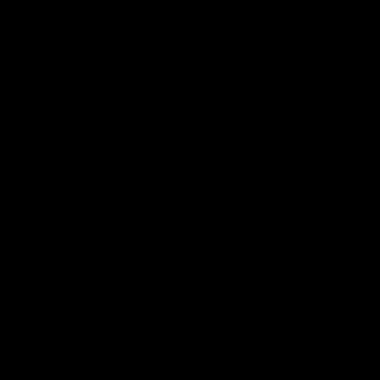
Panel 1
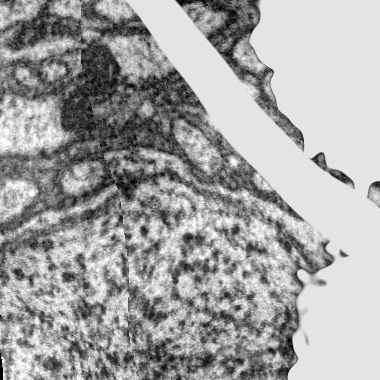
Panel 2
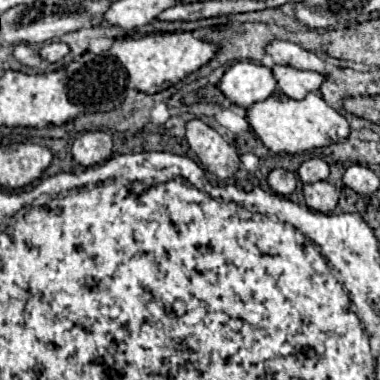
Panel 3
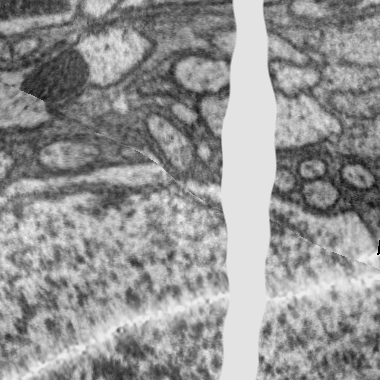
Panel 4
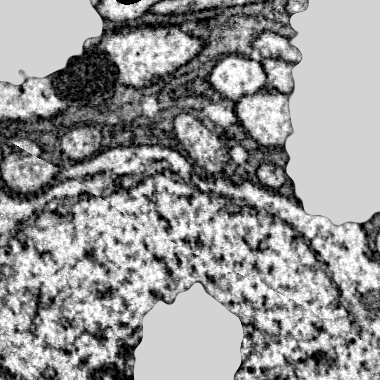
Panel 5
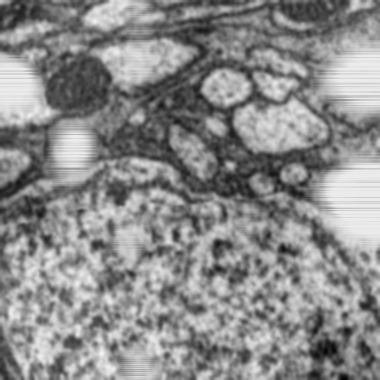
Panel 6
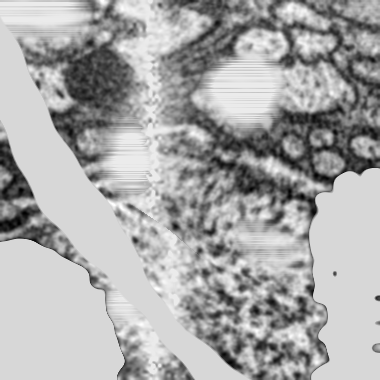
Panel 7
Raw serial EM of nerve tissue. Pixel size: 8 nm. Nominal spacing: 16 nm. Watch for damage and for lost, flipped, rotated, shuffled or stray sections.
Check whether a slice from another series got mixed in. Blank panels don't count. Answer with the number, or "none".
none

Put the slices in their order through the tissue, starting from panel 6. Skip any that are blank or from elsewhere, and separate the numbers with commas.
6, 2, 3, 5, 7, 4

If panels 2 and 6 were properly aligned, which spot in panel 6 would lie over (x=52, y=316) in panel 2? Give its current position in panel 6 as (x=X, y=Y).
(x=73, y=292)

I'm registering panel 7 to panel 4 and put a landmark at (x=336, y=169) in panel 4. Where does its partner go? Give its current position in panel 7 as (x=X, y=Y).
(x=345, y=139)

